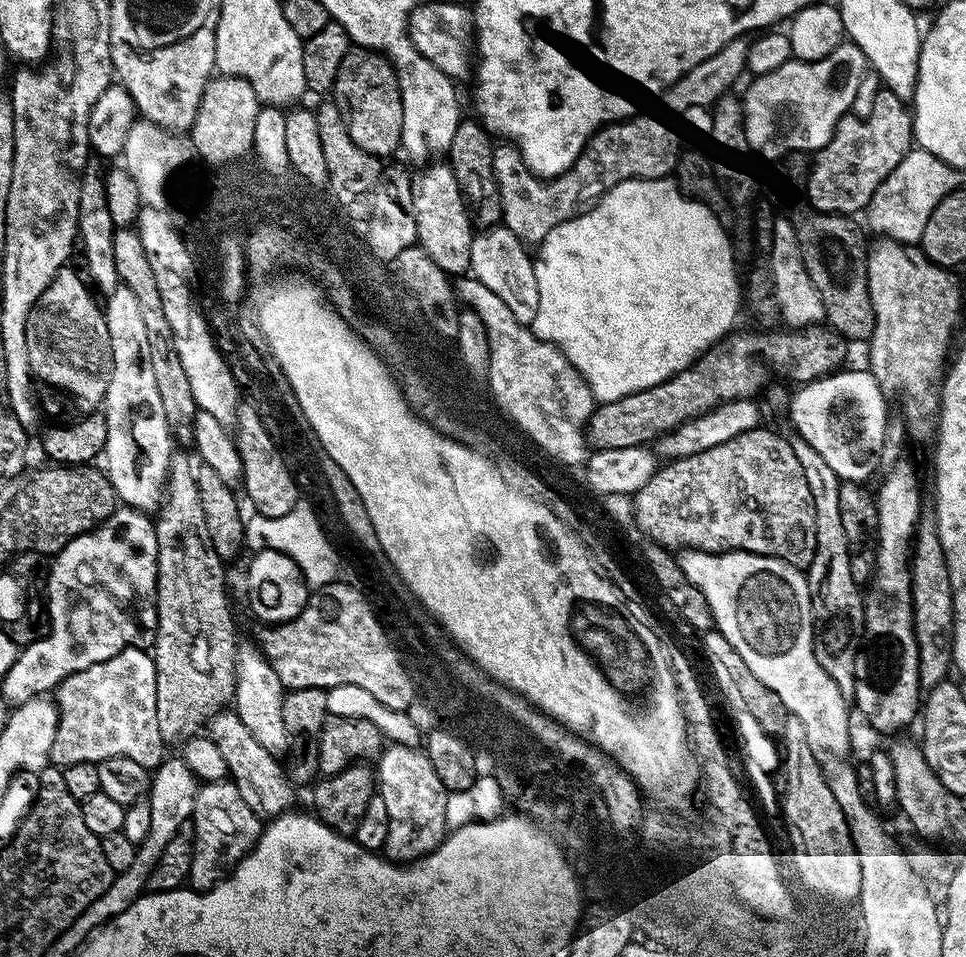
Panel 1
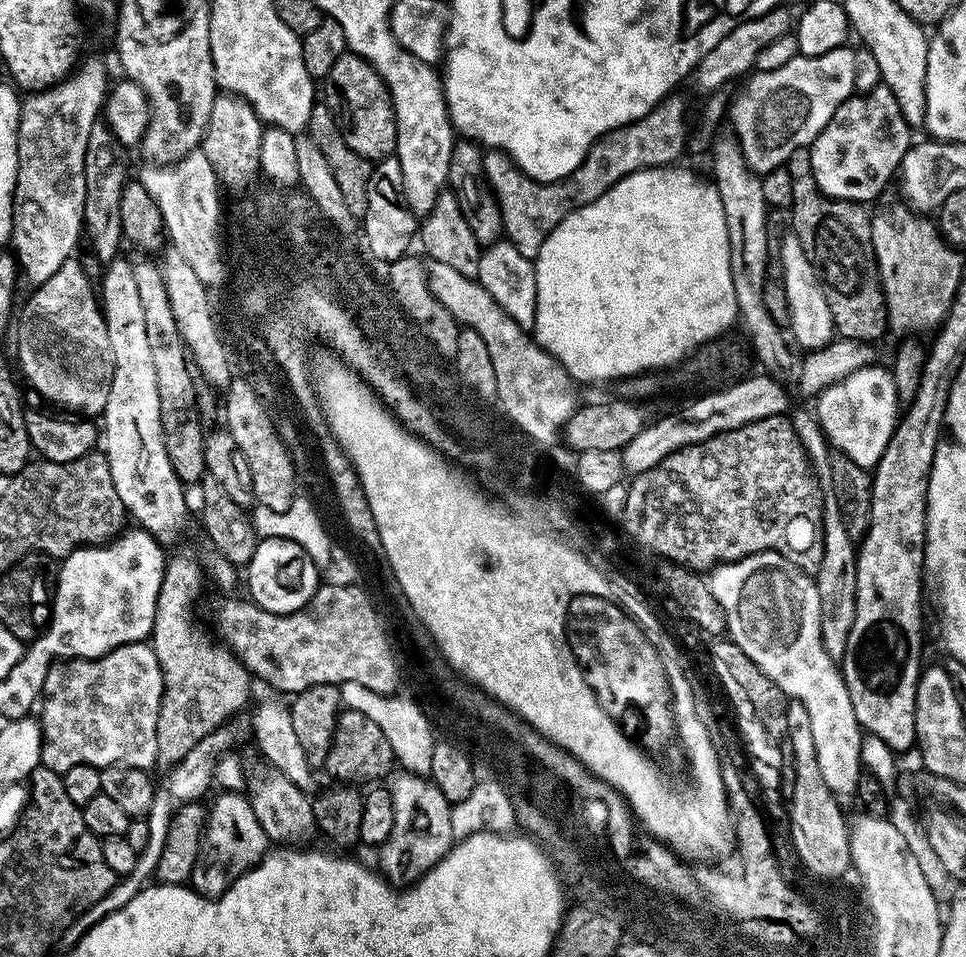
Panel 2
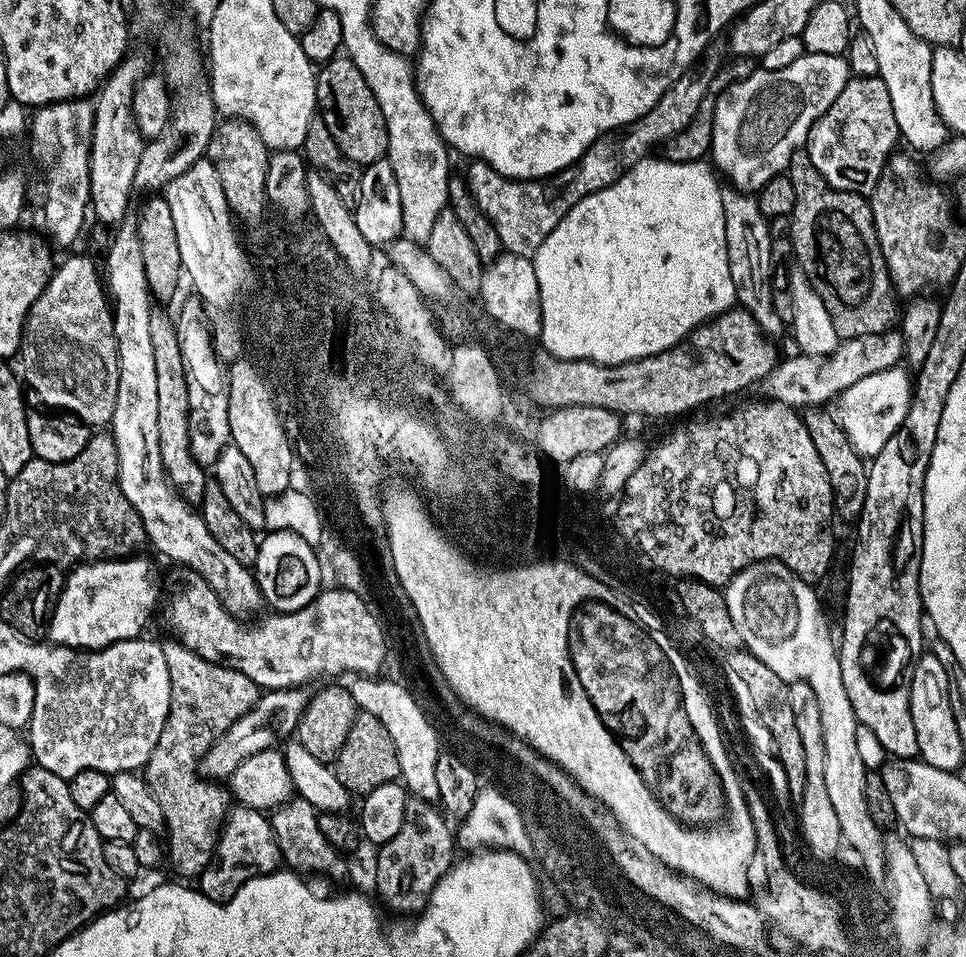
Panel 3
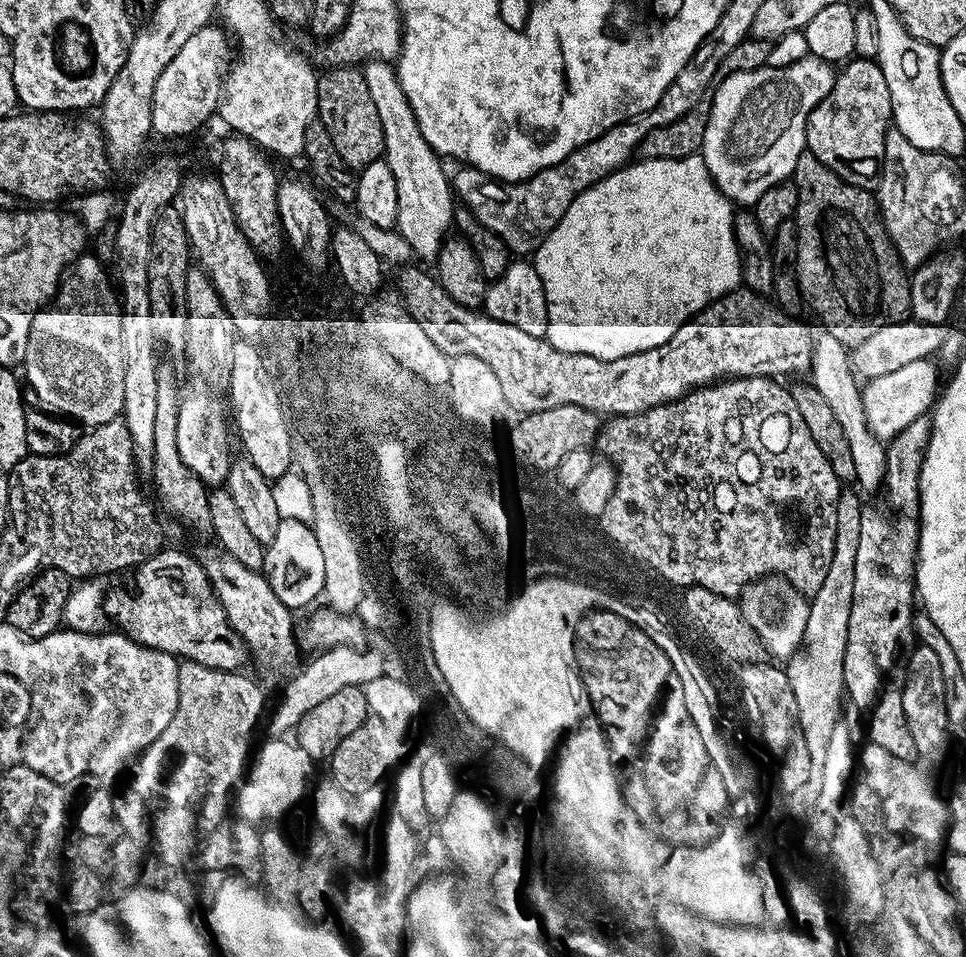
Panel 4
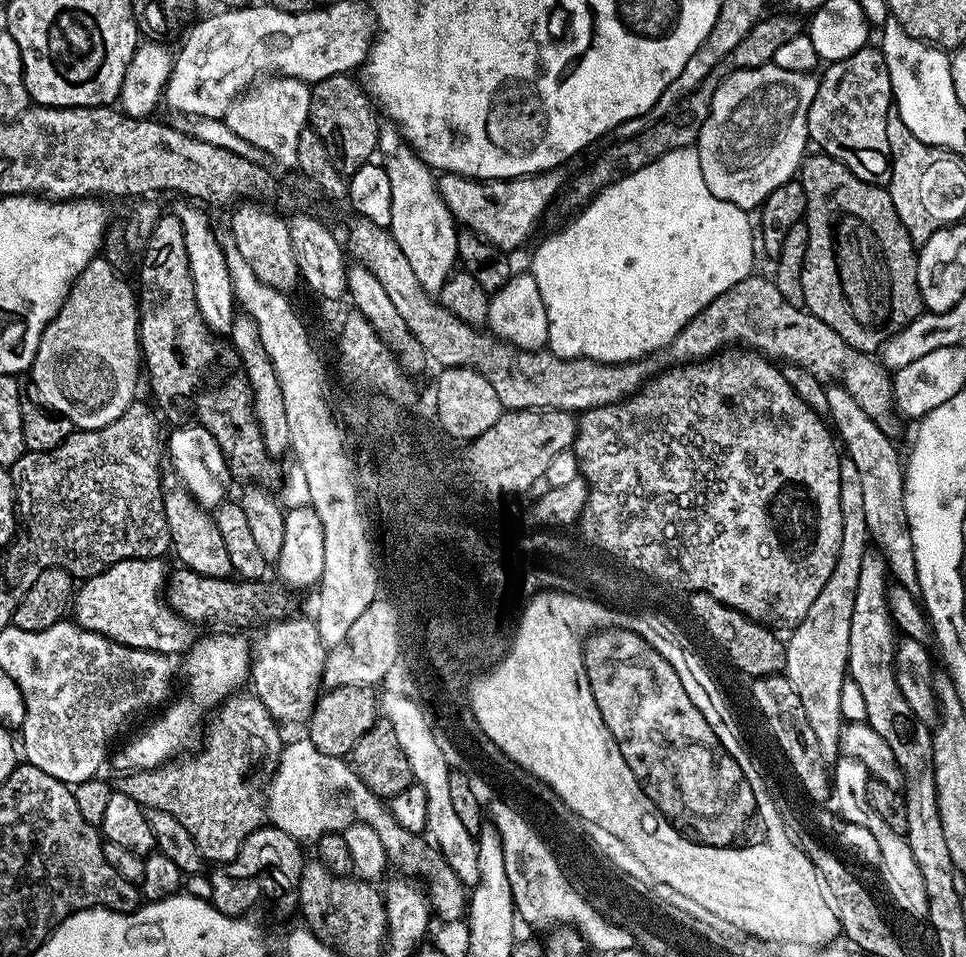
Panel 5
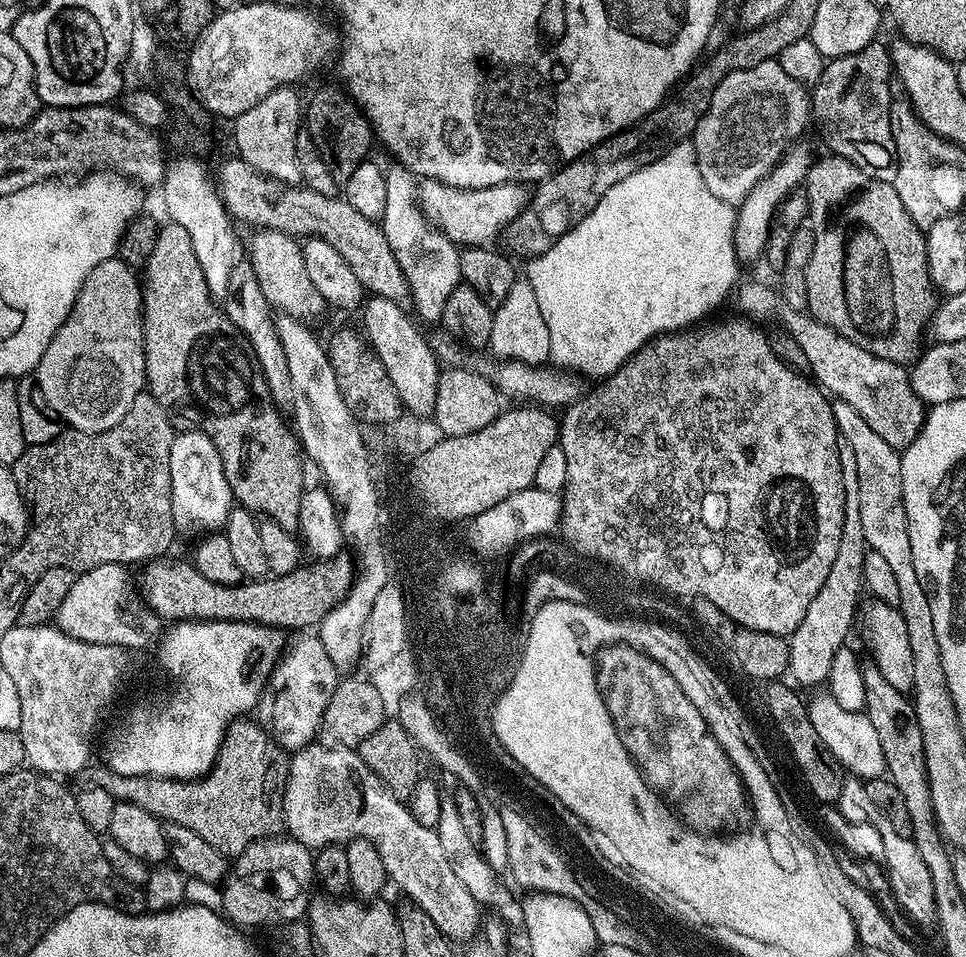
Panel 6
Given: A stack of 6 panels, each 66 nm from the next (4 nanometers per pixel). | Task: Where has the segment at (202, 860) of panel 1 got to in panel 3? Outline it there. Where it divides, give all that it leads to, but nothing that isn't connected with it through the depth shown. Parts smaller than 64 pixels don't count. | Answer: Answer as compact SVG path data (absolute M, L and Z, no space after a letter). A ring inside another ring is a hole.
M236 806L224 818L211 862L200 871L198 891L215 904L224 904L256 876L275 872L281 864L282 857L278 850L278 842L274 838L271 819L258 809Z

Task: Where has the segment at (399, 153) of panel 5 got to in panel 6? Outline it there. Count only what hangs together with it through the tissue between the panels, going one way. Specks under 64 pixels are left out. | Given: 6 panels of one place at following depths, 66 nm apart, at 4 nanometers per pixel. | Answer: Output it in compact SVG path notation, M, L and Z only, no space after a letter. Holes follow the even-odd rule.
M393 163L391 167L384 174L388 183L382 221L386 242L390 244L390 250L394 252L394 258L398 260L398 266L408 283L408 296L416 307L415 315L421 321L436 322L446 306L446 298L450 298L456 285L461 283L460 248L446 238L446 234L433 228L420 213L417 177L398 163Z

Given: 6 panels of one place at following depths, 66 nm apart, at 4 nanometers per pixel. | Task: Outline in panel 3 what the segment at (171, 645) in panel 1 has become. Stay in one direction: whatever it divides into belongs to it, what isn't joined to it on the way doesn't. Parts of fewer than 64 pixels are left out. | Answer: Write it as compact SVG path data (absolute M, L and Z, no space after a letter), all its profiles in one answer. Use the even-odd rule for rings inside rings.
M171 643L164 644L166 666L170 669L170 714L166 726L162 726L158 746L154 746L142 772L164 812L172 812L172 804L168 804L168 800L172 800L172 784L168 784L168 776L172 776L180 764L188 764L188 772L197 772L197 760L228 727L251 711L262 693L246 674L225 664L210 662L182 643Z

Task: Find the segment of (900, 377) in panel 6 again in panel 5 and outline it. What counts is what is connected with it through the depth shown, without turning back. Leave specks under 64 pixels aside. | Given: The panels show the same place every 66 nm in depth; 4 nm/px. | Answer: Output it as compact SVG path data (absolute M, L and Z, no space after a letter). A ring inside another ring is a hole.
M753 274L742 278L742 282L738 282L734 286L730 286L730 290L726 290L722 294L718 294L718 298L714 298L714 302L710 302L692 319L689 324L684 327L671 344L666 349L666 355L673 361L676 366L683 366L701 360L707 360L709 356L715 356L717 352L723 352L731 349L733 346L743 346L745 349L751 350L753 353L767 356L773 362L783 362L785 364L797 364L804 367L810 374L817 376L820 380L828 382L833 376L833 381L839 382L843 388L852 395L854 402L858 402L858 406L862 406L862 410L866 410L866 414L870 414L870 418L875 424L881 428L887 436L895 437L897 413L894 411L894 401L892 399L892 376L889 369L881 364L875 355L859 352L856 348L852 348L838 334L834 334L834 330L830 330L830 326L826 326L826 322L822 322L811 312L805 310L800 304L791 304L786 302L786 298L782 298L782 294L778 290L775 279L759 274Z

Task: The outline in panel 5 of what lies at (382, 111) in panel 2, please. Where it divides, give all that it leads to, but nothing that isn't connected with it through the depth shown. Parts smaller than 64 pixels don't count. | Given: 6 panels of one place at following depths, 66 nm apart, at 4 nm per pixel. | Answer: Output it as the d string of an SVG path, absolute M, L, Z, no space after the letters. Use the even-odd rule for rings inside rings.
M351 75L322 78L322 82L311 85L310 110L308 123L326 142L326 151L330 153L330 162L343 176L354 175L362 165L377 155L380 143L381 121L376 121L377 109L367 92Z

